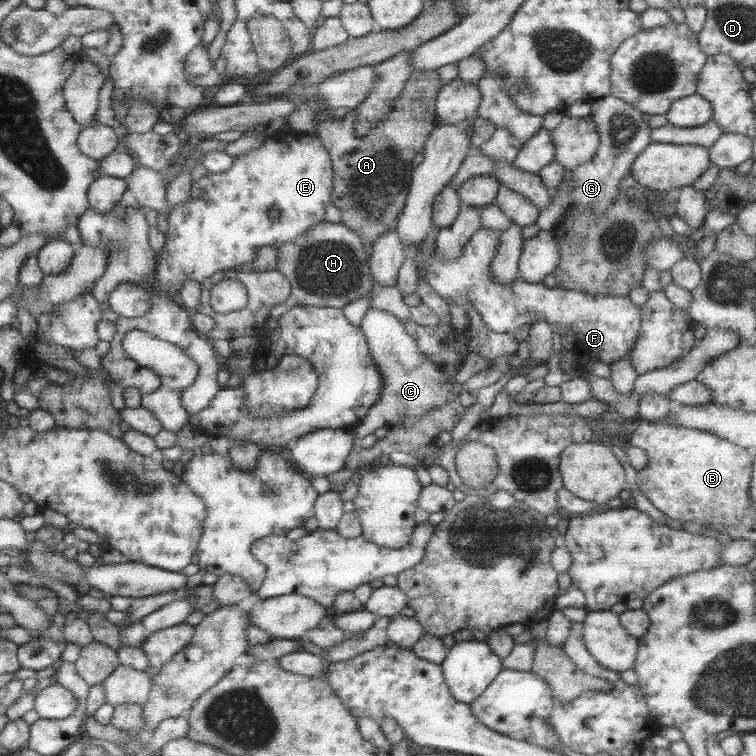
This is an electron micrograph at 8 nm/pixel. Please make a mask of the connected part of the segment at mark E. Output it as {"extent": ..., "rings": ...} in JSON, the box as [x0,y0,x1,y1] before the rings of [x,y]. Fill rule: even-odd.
{"extent":[153,134,333,293],"rings":[[[308,134],[307,136],[293,138],[293,140],[291,138],[289,140],[277,140],[277,138],[266,137],[265,141],[254,148],[254,150],[249,150],[246,154],[233,158],[231,167],[227,168],[226,172],[220,174],[207,173],[203,177],[191,182],[187,201],[181,205],[171,207],[169,212],[165,214],[167,224],[165,243],[159,249],[159,255],[157,255],[157,261],[155,261],[153,267],[155,290],[166,293],[169,288],[178,289],[183,280],[195,280],[195,282],[200,283],[201,280],[205,280],[205,278],[211,276],[211,274],[215,274],[215,272],[231,270],[241,266],[241,264],[251,262],[251,258],[255,256],[255,250],[259,246],[276,247],[283,244],[283,242],[291,242],[301,234],[304,234],[309,227],[323,223],[323,208],[325,208],[327,202],[331,201],[331,178],[333,178],[332,165],[330,164],[327,152],[323,149],[320,142],[317,141],[315,134]]]}

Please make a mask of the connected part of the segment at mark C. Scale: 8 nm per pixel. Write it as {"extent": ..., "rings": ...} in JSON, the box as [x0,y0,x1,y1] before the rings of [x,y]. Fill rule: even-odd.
{"extent":[353,307,459,444],"rings":[[[369,307],[358,324],[365,338],[371,362],[381,377],[381,393],[379,401],[367,409],[365,417],[356,424],[353,444],[377,428],[388,428],[401,420],[415,420],[449,402],[456,402],[459,396],[459,385],[453,385],[452,379],[442,374],[433,361],[429,361],[423,353],[419,353],[415,339],[407,334],[405,327],[395,316],[383,310]]]}

